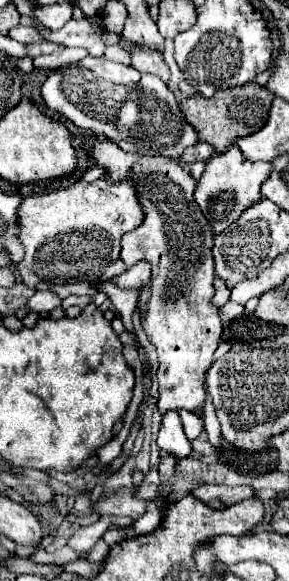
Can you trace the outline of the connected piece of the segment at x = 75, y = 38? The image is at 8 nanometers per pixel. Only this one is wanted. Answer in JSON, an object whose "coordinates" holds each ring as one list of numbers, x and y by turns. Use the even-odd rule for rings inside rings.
{"coordinates":[[69,20,59,32,47,32,41,22,35,22,33,28,49,42,61,42,65,46,83,46,89,50,91,56,103,56,105,44,101,40,101,34,93,24,83,20]]}

